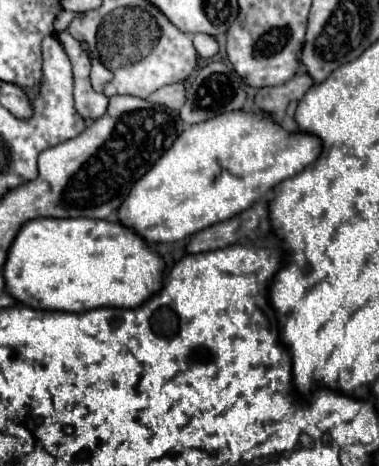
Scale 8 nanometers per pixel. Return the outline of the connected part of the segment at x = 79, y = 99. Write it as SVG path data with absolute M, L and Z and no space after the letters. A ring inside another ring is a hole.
M60 32L58 40L72 62L74 100L76 100L78 114L82 114L86 120L100 118L108 108L108 98L104 94L94 92L94 88L90 84L90 58L82 50L80 42L76 38L72 38L68 32Z

